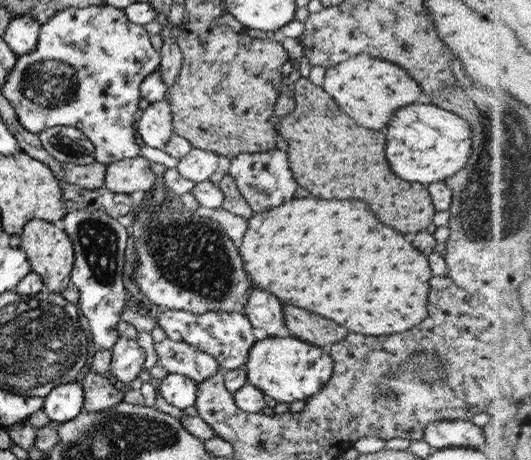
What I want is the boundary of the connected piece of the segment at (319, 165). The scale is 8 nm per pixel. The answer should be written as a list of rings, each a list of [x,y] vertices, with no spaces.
[[[307,76],[297,78],[293,86],[294,109],[284,118],[277,118],[274,127],[278,137],[289,145],[285,153],[298,186],[326,200],[364,200],[380,222],[392,226],[398,232],[406,234],[425,230],[436,212],[434,206],[424,186],[416,182],[404,182],[388,170],[384,160],[384,134],[356,126],[354,120],[342,114],[332,98],[328,98],[320,86],[312,84]]]

